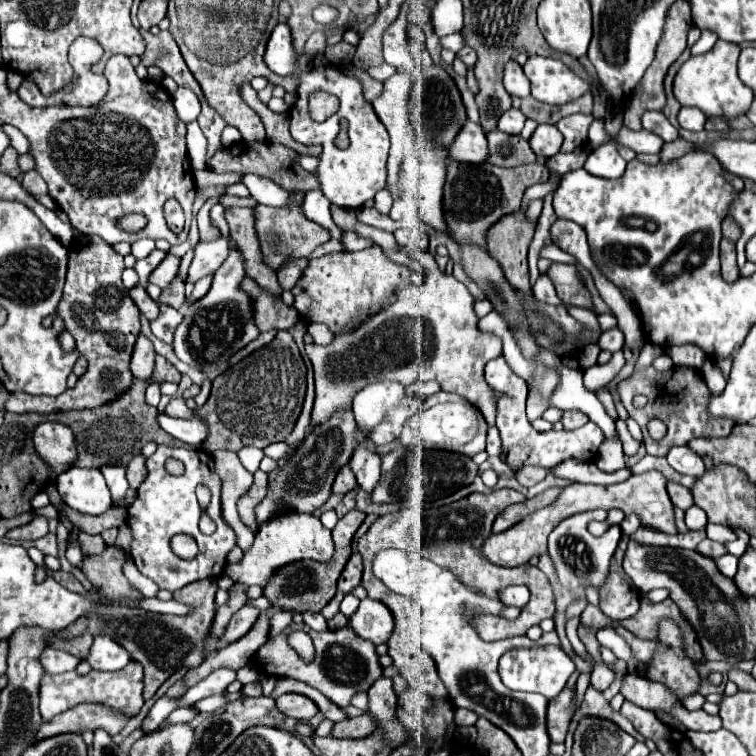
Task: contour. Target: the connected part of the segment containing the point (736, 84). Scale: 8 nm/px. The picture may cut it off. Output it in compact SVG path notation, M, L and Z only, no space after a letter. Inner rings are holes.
M718 39L714 49L690 57L678 71L674 79L674 95L682 105L692 105L704 111L708 117L736 117L740 113L746 113L750 109L750 103L754 99L754 93L748 85L744 85L736 71L736 59L740 55L740 47L728 41Z

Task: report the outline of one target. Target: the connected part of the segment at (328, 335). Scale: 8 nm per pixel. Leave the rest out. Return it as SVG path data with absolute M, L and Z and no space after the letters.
M310 323L308 325L308 333L312 335L312 339L318 345L328 345L334 339L334 333L326 325L320 325L320 323Z

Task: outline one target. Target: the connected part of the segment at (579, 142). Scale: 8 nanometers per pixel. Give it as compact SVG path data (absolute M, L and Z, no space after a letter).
M574 113L574 115L568 115L568 117L564 117L556 123L560 133L564 135L562 153L570 153L572 149L582 147L582 145L588 143L588 127L590 127L592 121L594 121L592 115Z

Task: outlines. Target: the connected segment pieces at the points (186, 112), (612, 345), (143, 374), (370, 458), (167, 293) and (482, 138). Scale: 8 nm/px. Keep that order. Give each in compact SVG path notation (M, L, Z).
M178 87L178 91L172 95L172 101L174 101L176 113L178 113L182 123L192 123L192 121L198 119L198 115L200 115L200 101L198 101L198 97L190 89Z
M614 327L610 331L604 331L598 339L598 345L600 345L602 351L610 351L610 353L620 351L624 347L624 333L618 327Z
M140 333L136 345L134 345L134 353L132 353L132 363L130 363L130 371L136 379L140 381L148 381L152 377L154 371L154 347L150 343L150 339L146 335Z
M358 429L358 447L356 447L352 459L348 461L348 465L352 467L360 489L370 495L380 479L380 457L376 453L370 453L364 449L364 439L366 439L366 435Z
M176 275L176 279L162 291L160 295L160 301L166 303L166 305L174 305L174 307L182 307L184 303L184 279L180 275Z
M468 119L458 131L456 141L450 145L450 157L460 163L482 163L486 161L486 153L488 147L484 129Z

